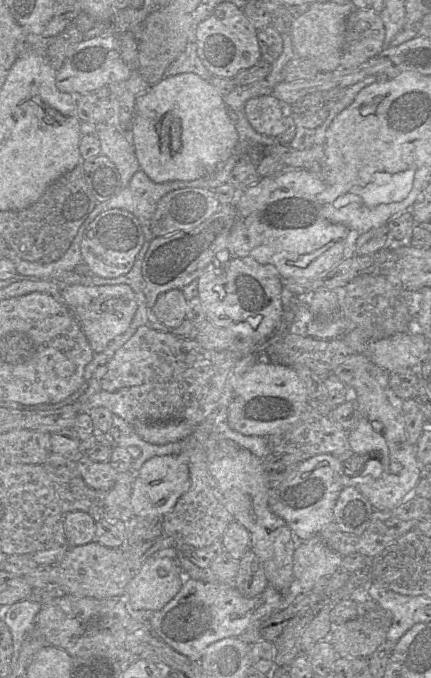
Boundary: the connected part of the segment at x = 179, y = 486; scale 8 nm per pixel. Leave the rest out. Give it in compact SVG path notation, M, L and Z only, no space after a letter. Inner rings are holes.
M180 454L152 457L135 473L131 493L132 515L138 517L165 516L189 488L189 467Z

